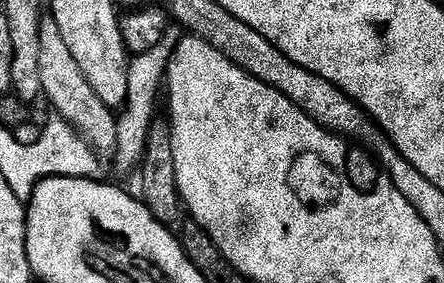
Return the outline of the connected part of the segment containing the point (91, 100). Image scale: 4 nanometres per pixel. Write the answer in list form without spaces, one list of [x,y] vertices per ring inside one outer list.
[[[51,17],[43,18],[40,29],[40,85],[44,99],[54,106],[53,114],[64,120],[69,127],[73,127],[88,146],[95,152],[113,152],[118,146],[118,122],[115,112],[108,105],[100,101],[87,78],[80,73],[71,50],[63,40],[63,34],[57,28],[56,21]]]

